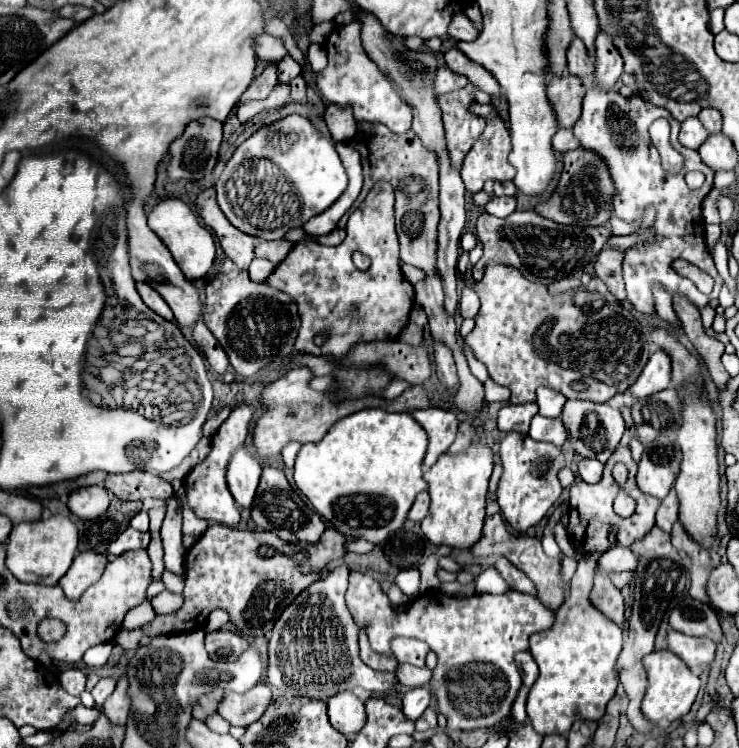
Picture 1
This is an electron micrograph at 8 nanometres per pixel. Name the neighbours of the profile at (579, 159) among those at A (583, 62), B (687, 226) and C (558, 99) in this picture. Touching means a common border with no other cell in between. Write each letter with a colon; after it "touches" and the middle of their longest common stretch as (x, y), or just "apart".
A: apart
B: touches (609, 170)
C: apart

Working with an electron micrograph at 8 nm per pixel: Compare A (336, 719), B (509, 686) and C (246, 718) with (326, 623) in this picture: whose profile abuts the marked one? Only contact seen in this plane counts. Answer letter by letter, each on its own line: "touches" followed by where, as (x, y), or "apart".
A: touches (338, 692)
B: touches (346, 604)
C: touches (268, 683)

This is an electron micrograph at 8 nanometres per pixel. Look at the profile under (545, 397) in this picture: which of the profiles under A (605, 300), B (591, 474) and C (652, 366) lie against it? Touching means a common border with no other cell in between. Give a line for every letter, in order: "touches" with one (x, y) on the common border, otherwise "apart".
A: touches (551, 388)
B: apart
C: apart

